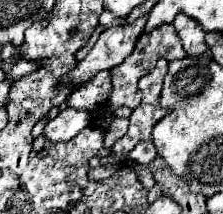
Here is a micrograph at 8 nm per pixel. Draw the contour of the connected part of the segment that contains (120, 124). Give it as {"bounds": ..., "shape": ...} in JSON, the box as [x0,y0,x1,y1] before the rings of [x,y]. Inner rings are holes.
{"bounds":[103,117,129,149],"shape":[[[115,117],[113,119],[113,123],[109,125],[109,129],[107,129],[107,135],[105,135],[105,143],[103,143],[103,149],[111,149],[113,147],[113,143],[119,139],[119,137],[123,137],[125,133],[127,133],[127,127],[129,127],[129,121],[127,119],[119,119],[119,117]]]}

